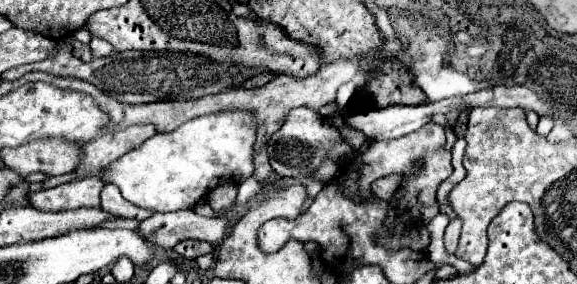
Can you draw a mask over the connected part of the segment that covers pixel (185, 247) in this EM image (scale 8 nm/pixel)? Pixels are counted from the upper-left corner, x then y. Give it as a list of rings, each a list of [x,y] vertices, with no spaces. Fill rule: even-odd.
[[[183,240],[175,246],[175,252],[189,260],[195,260],[203,254],[213,254],[213,246],[207,242],[199,242],[199,240]]]

